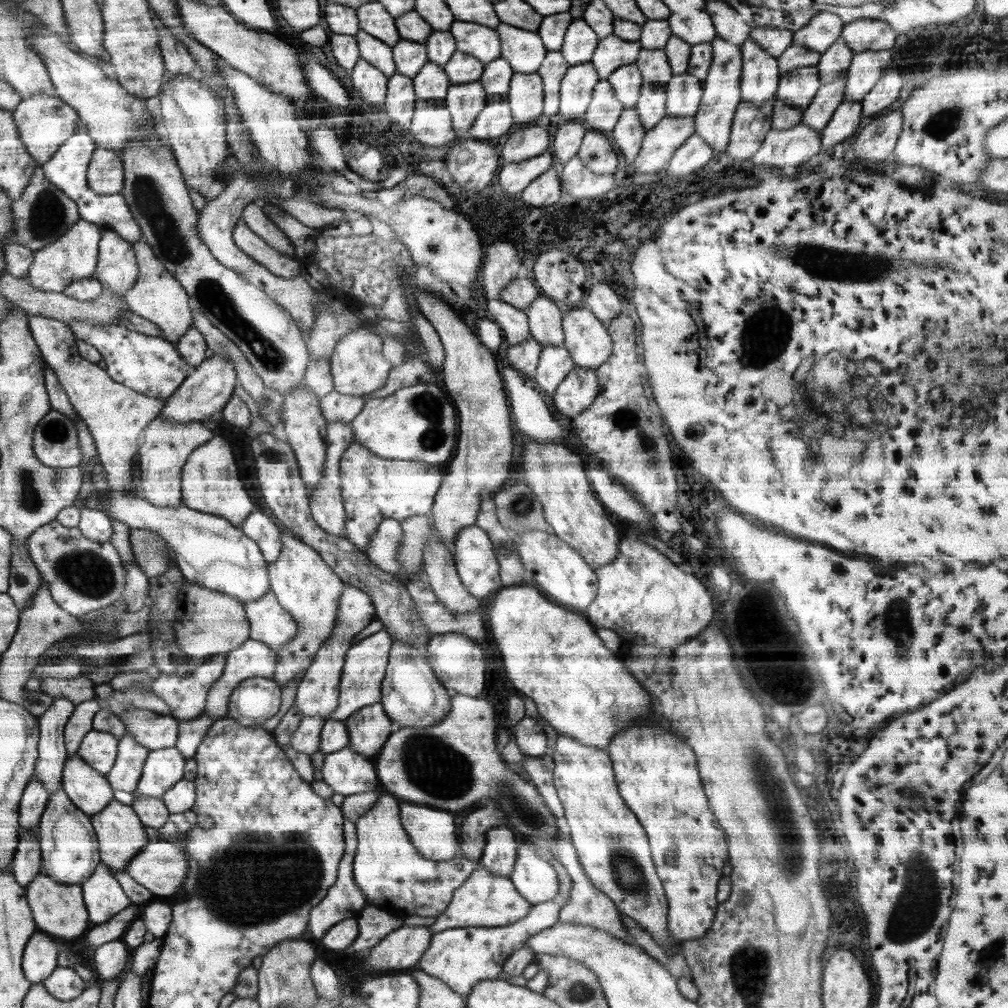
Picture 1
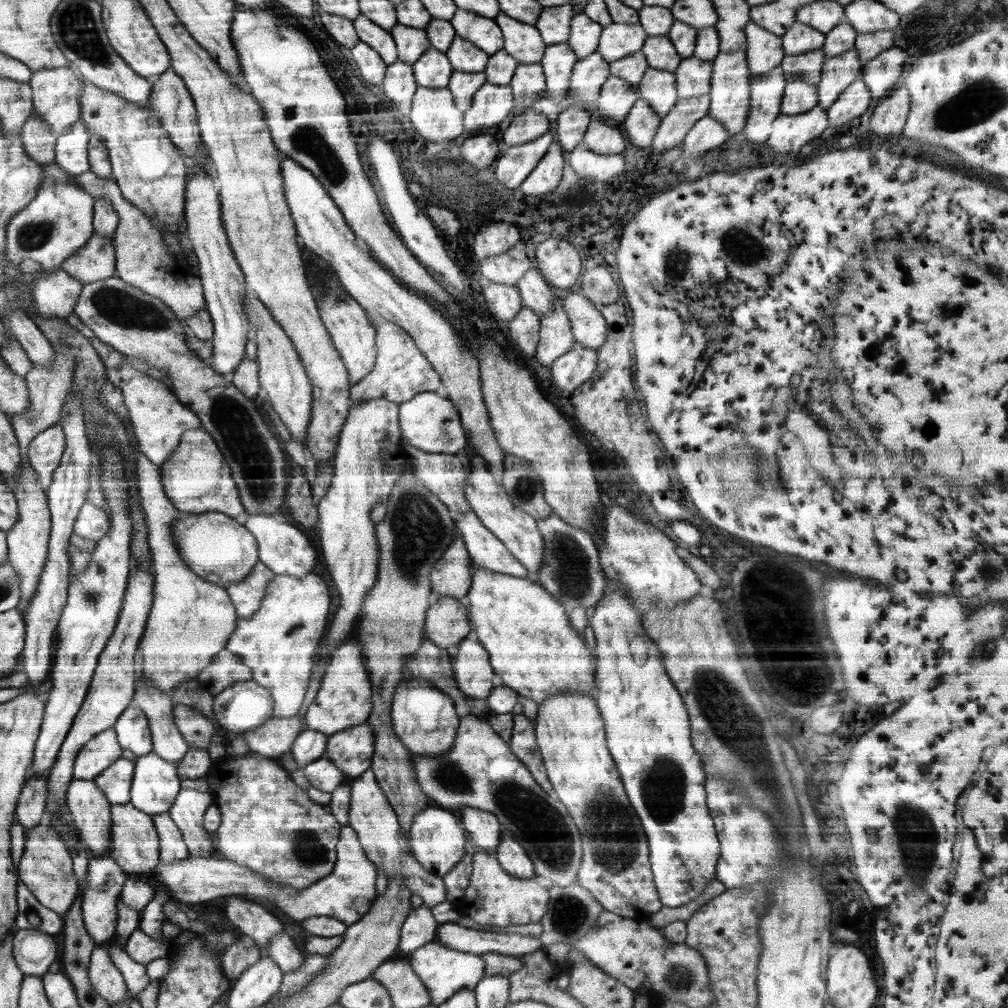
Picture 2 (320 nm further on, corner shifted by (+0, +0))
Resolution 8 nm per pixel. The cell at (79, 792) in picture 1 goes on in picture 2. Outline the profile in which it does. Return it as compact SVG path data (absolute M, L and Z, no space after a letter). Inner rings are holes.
M73 779L67 788L65 804L80 840L90 850L90 856L108 855L112 805L104 791L93 780Z

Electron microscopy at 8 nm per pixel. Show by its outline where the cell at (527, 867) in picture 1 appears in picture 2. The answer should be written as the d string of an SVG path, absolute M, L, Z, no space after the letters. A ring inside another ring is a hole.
M502 838L496 850L497 860L501 868L510 876L530 880L537 875L534 872L534 864L528 858L524 848L514 842L512 838Z

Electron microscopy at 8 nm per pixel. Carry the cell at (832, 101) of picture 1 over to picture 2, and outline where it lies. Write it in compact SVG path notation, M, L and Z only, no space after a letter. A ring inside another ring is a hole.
M852 48L837 57L827 58L822 67L822 76L817 84L818 106L830 108L842 91L862 75L862 66L857 50Z

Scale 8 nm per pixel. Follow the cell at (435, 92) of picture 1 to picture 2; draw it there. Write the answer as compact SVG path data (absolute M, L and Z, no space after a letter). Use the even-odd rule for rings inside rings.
M430 46L412 65L418 86L444 88L448 86L453 66L440 49Z

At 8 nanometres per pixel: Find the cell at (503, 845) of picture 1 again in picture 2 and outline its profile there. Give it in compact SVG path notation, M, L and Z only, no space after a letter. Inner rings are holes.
M465 807L458 812L460 824L470 839L482 851L496 852L500 844L500 824L494 814L474 807Z

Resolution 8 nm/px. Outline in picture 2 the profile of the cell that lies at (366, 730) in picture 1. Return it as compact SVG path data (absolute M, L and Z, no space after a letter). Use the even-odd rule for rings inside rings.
M367 722L329 736L324 757L337 765L349 781L370 769L374 733Z

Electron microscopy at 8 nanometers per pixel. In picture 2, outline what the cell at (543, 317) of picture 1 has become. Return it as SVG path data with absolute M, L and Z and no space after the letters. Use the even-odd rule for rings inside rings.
M531 266L518 280L517 287L523 304L535 310L539 316L545 315L553 307L554 295L545 278L534 267Z

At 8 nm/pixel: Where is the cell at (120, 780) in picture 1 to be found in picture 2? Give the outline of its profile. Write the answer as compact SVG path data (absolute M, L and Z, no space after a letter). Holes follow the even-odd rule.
M120 757L93 781L104 791L112 806L114 804L126 804L130 801L135 772L136 764L129 759Z

